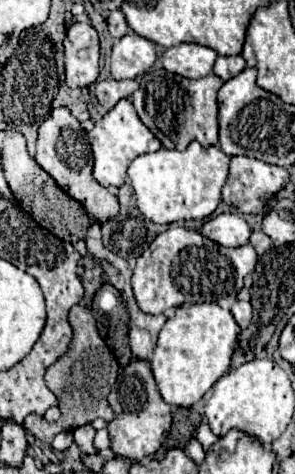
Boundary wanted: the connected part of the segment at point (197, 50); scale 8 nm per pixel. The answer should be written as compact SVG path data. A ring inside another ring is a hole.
M182 43L164 51L162 65L170 73L188 79L200 79L212 71L216 57L218 57L216 51L212 51L210 47L196 45L196 43Z

